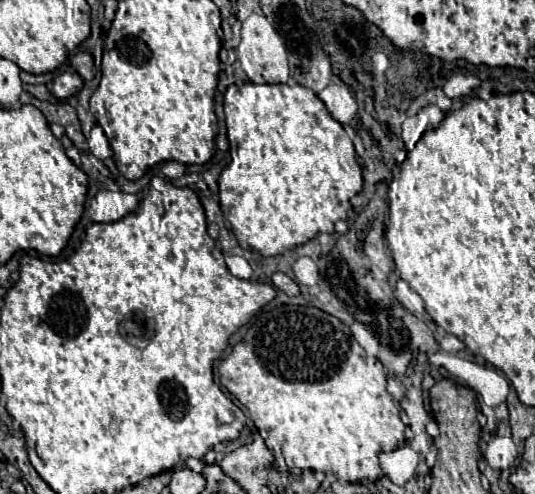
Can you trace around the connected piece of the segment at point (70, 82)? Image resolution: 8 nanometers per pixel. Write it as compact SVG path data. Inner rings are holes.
M61 73L55 77L53 85L51 85L51 93L57 97L57 99L67 99L67 97L73 97L81 91L83 87L83 79L81 75L77 73Z

